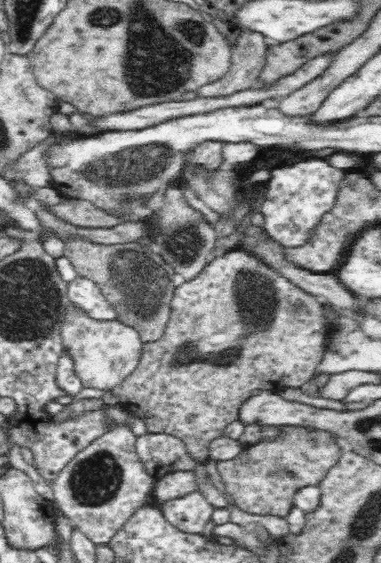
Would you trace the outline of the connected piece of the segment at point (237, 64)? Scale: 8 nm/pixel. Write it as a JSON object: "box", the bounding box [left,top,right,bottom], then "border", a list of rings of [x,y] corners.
{"box":[197,30,270,96],"border":[[[241,30],[236,37],[228,72],[216,82],[197,89],[199,96],[228,96],[240,90],[256,87],[258,75],[266,64],[266,51],[270,44],[263,34]]]}

